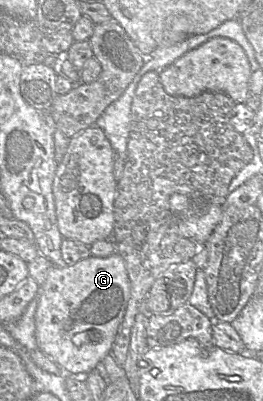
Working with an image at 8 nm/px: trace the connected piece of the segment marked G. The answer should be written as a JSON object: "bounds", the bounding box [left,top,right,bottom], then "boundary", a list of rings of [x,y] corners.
{"bounds":[27,252,130,376],"boundary":[[[117,252],[107,257],[90,255],[72,265],[58,267],[47,257],[39,254],[27,263],[27,267],[29,275],[40,286],[35,314],[35,336],[38,348],[60,365],[66,375],[85,376],[97,369],[101,366],[103,358],[111,354],[130,297],[130,283],[121,255]]]}

